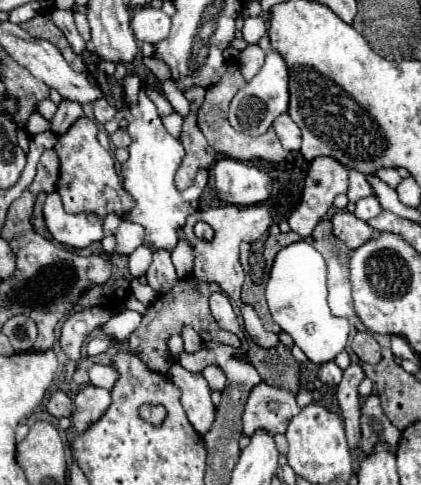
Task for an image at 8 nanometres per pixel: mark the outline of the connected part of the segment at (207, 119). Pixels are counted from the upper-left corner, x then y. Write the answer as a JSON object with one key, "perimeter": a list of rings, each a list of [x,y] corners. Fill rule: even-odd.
{"perimeter":[[[227,63],[227,71],[223,75],[223,79],[219,79],[219,83],[207,87],[207,95],[205,95],[205,101],[203,105],[199,107],[197,111],[197,123],[199,123],[199,129],[201,133],[205,135],[205,139],[211,143],[211,147],[219,153],[219,155],[227,155],[227,157],[233,157],[233,159],[241,159],[241,161],[249,161],[249,159],[265,159],[265,161],[283,161],[287,151],[281,147],[277,135],[275,135],[275,129],[269,129],[265,135],[259,135],[259,137],[253,137],[253,135],[247,135],[247,133],[241,133],[241,131],[235,131],[229,121],[227,121],[227,111],[229,111],[229,103],[231,99],[237,95],[239,89],[245,87],[245,79],[239,71],[239,65],[237,63]]]}

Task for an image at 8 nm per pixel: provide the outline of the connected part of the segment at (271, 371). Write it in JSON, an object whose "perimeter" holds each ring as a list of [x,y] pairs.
{"perimeter":[[[248,338],[249,363],[259,371],[261,379],[269,385],[277,385],[297,393],[299,389],[299,363],[291,355],[291,349],[283,343],[263,349]]]}

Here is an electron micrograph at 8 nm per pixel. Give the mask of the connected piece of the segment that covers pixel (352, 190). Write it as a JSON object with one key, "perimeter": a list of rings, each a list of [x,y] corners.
{"perimeter":[[[349,169],[349,189],[347,189],[349,201],[355,203],[355,201],[359,201],[363,197],[369,197],[369,195],[373,195],[373,191],[371,191],[371,185],[367,183],[365,175],[359,173],[359,171]]]}

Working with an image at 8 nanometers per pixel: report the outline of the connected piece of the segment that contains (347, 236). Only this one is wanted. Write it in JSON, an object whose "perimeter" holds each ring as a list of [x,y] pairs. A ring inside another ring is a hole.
{"perimeter":[[[341,211],[337,213],[333,219],[333,233],[335,237],[339,237],[341,241],[347,243],[349,249],[357,249],[363,243],[367,243],[373,235],[373,227],[369,227],[365,221],[357,219],[353,213],[349,211]]]}

